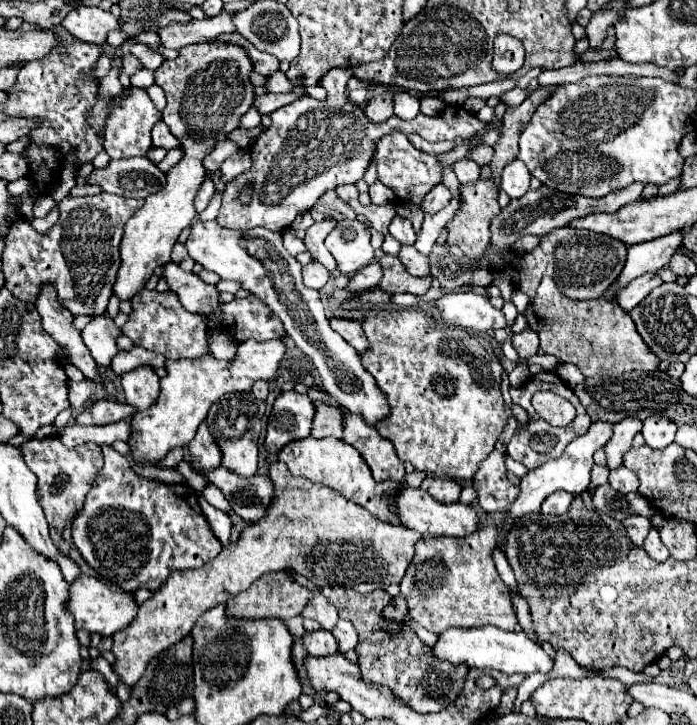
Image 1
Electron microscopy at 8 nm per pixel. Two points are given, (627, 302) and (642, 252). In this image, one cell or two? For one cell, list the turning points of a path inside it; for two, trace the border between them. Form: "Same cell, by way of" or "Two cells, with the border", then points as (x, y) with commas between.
Two cells, with the border (617, 301), (617, 295), (631, 281), (641, 277), (641, 275), (645, 275), (645, 273), (657, 272)

